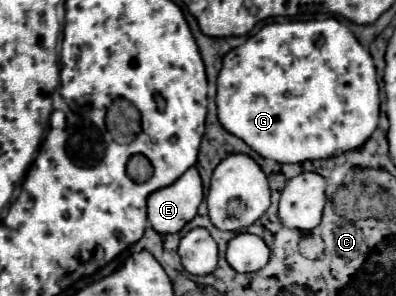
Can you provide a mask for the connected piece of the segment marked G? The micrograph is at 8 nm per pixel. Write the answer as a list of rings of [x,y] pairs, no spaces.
[[[312,19],[308,21],[290,21],[290,23],[270,23],[264,25],[254,37],[246,41],[246,45],[236,47],[224,57],[222,71],[218,73],[218,117],[224,129],[230,133],[236,133],[236,137],[244,139],[256,153],[260,153],[266,159],[278,161],[278,163],[300,163],[306,159],[326,159],[350,149],[358,149],[376,129],[378,125],[378,113],[380,113],[380,97],[378,97],[378,83],[376,83],[376,67],[366,47],[358,43],[358,39],[336,19]]]

